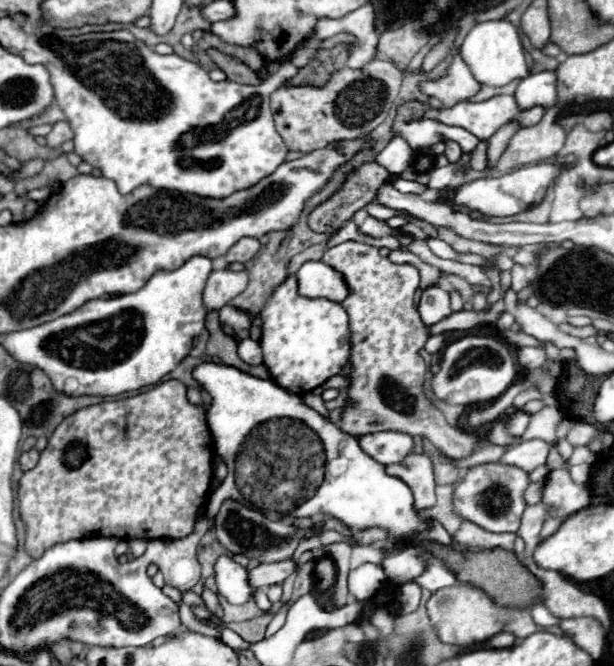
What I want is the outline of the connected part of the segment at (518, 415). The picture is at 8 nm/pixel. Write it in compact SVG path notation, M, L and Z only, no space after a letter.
M516 411L514 415L506 417L508 433L510 433L512 437L520 437L520 435L524 435L528 421L530 421L530 415L528 415L528 413L524 413L524 411Z

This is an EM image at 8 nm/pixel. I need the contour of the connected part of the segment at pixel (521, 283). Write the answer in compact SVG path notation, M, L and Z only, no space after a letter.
M514 265L514 269L512 269L512 285L514 285L514 291L520 291L520 289L524 289L526 287L526 277L524 277L524 267L522 265Z

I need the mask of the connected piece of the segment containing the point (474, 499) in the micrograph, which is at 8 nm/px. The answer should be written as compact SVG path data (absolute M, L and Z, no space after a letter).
M484 463L466 469L464 477L454 485L454 511L458 517L480 525L486 531L494 533L516 533L522 513L526 509L524 491L530 485L530 477L526 471L504 465L504 463Z

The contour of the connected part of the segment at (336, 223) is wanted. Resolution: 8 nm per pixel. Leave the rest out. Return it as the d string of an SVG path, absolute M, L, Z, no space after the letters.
M374 161L356 167L356 169L346 177L346 181L342 183L342 187L340 187L328 201L320 203L320 205L308 215L308 225L310 225L310 229L314 229L316 233L328 233L328 235L336 233L346 221L352 219L352 215L354 215L360 207L364 207L364 205L368 205L370 201L374 201L374 189L378 189L378 185L382 185L382 181L392 181L392 179L394 179L394 175L390 175L382 165L378 165L378 163L374 163Z

